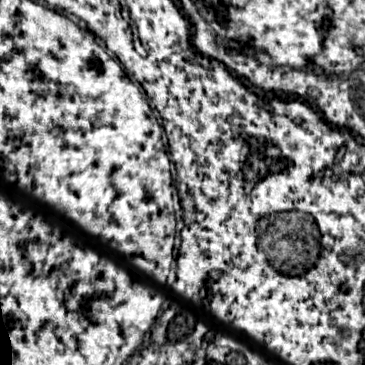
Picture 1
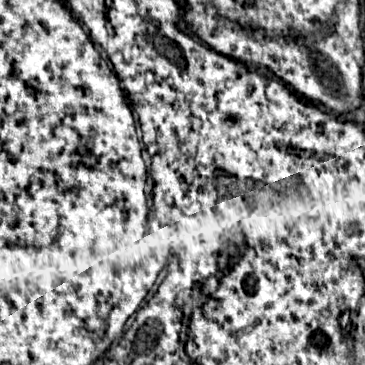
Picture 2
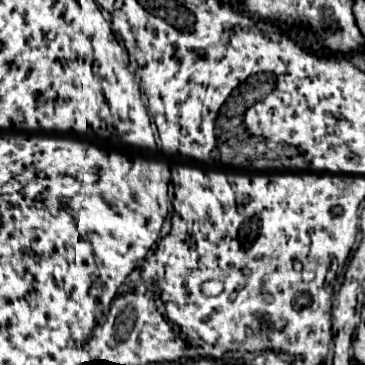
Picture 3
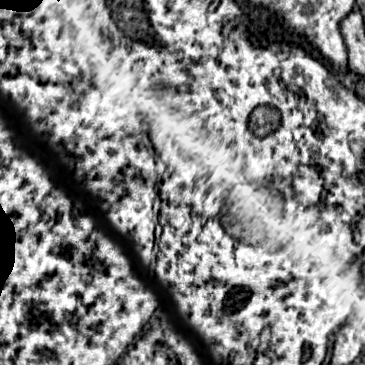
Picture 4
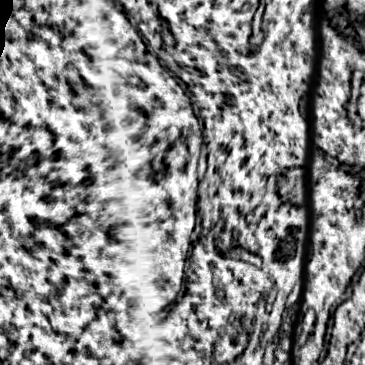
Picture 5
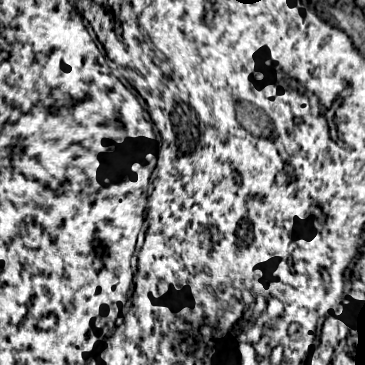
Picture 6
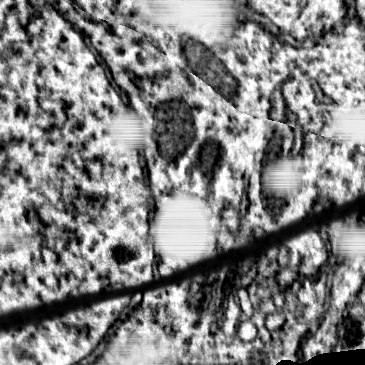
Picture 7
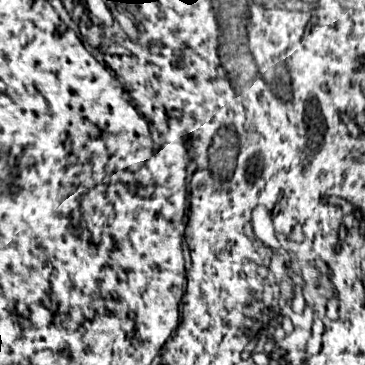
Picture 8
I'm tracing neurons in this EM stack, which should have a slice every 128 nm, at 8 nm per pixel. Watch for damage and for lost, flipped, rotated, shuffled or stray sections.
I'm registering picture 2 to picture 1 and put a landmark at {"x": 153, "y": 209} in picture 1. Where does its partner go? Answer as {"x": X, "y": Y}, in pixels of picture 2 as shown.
{"x": 123, "y": 182}

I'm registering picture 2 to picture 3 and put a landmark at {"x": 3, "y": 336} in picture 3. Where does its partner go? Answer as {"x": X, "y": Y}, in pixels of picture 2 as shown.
{"x": 3, "y": 340}

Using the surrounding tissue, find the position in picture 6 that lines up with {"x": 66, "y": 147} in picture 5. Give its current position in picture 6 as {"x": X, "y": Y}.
{"x": 10, "y": 143}

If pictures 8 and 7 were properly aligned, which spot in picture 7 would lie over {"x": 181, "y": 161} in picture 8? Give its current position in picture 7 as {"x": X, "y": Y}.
{"x": 126, "y": 160}

